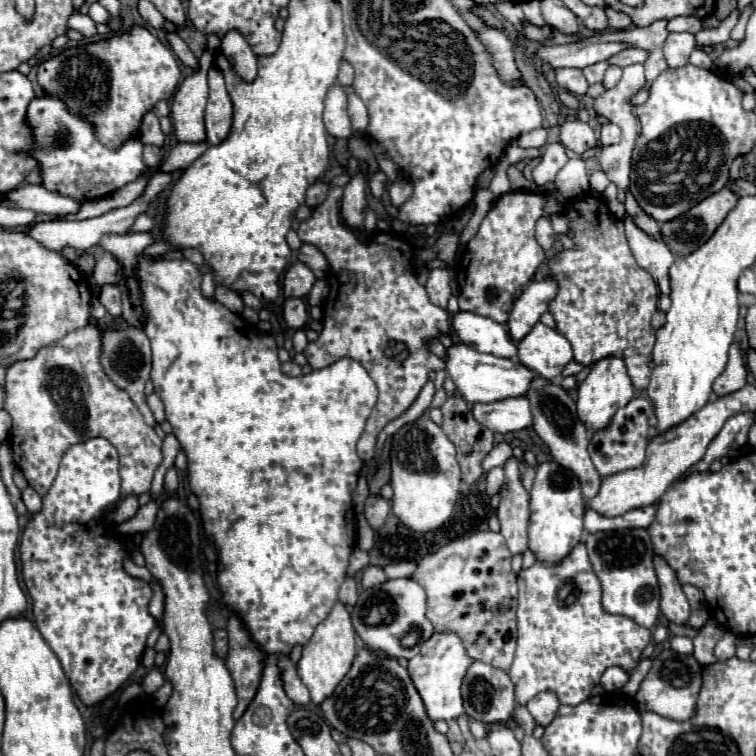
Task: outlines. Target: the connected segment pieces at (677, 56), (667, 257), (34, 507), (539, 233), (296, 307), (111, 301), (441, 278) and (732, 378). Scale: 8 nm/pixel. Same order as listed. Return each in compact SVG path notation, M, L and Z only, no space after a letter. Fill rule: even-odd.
M670 33L664 43L664 57L670 67L684 67L692 49L696 47L696 37L692 33Z
M626 217L624 225L626 225L626 237L630 243L630 251L636 259L636 263L654 277L654 281L658 283L658 287L664 295L670 295L668 269L674 263L676 255L672 255L670 249L662 241L652 239L650 235L644 235L644 231L640 231L632 223L632 217Z
M26 487L26 489L24 489L22 499L24 499L24 505L28 507L28 513L30 513L30 515L34 515L34 513L38 513L38 511L42 509L42 497L40 497L32 487Z
M540 217L536 221L536 241L544 247L544 249L550 249L554 245L554 239L556 239L556 233L550 225L550 219L548 217Z
M290 297L284 303L284 319L288 323L288 327L292 329L302 329L308 323L308 307L302 299Z
M104 285L100 291L100 301L106 311L114 317L114 325L122 323L122 295L116 285Z
M434 269L428 277L428 283L426 283L426 291L428 291L428 297L434 305L446 309L448 305L448 299L450 299L450 279L452 279L452 271L450 269Z
M732 343L730 353L728 353L728 365L726 365L724 373L720 377L716 377L712 389L716 395L728 395L728 393L744 387L746 377L748 377L748 371L746 371L746 363L742 359L740 347L738 347L738 343Z

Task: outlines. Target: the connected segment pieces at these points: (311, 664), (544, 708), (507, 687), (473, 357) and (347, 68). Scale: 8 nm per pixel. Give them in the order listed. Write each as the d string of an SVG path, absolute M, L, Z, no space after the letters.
M338 601L328 619L322 621L312 639L304 645L302 651L302 659L298 663L298 675L304 681L304 685L310 691L310 697L316 705L320 705L326 697L332 695L332 691L338 687L338 683L342 681L342 677L348 673L348 669L352 667L352 661L356 657L356 637L354 637L354 627L350 623L350 615L346 611L346 607Z
M540 693L534 699L530 699L526 707L532 713L536 725L546 727L554 719L554 715L556 715L556 711L560 707L560 701L552 693Z
M472 661L468 667L464 679L462 679L462 699L464 699L464 709L472 719L478 719L482 723L504 723L510 719L516 699L514 699L514 685L508 677L506 671L482 663L482 661Z
M456 343L446 349L446 371L468 403L492 403L496 399L506 399L508 395L524 395L524 391L528 391L528 383L536 377L522 363L514 363L512 359L502 359L488 353L478 353L464 343Z
M342 61L340 65L340 71L338 71L338 83L340 85L352 85L352 79L354 79L354 69L348 61Z

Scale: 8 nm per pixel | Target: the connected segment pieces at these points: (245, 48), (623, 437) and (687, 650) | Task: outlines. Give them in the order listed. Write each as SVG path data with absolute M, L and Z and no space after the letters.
M230 31L224 39L222 39L222 53L224 57L230 61L234 73L242 79L242 81L254 81L256 79L256 55L252 51L252 47L246 43L246 39L238 33L238 31Z
M634 397L626 407L616 411L610 427L606 427L604 431L596 431L592 435L590 445L588 445L588 453L594 461L594 467L598 469L598 473L602 477L618 473L618 471L626 471L626 469L636 469L644 463L648 429L650 429L648 417L652 411L654 411L654 407L648 397Z
M672 637L670 647L676 653L684 653L684 655L690 655L694 651L694 645L692 645L692 639L690 637Z

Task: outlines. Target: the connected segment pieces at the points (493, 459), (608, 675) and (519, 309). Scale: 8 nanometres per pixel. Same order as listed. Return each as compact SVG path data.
M498 443L490 453L488 459L484 459L484 471L490 471L492 467L504 467L504 463L512 457L512 447L508 443Z
M608 667L608 669L604 671L604 675L602 675L602 687L604 687L606 691L618 691L620 687L626 685L628 677L630 677L630 675L628 675L622 667Z
M544 279L542 283L532 281L524 289L520 299L514 303L514 309L508 319L508 333L514 343L522 341L528 335L528 331L540 321L540 315L546 313L548 303L554 299L554 295L556 283L552 279Z

